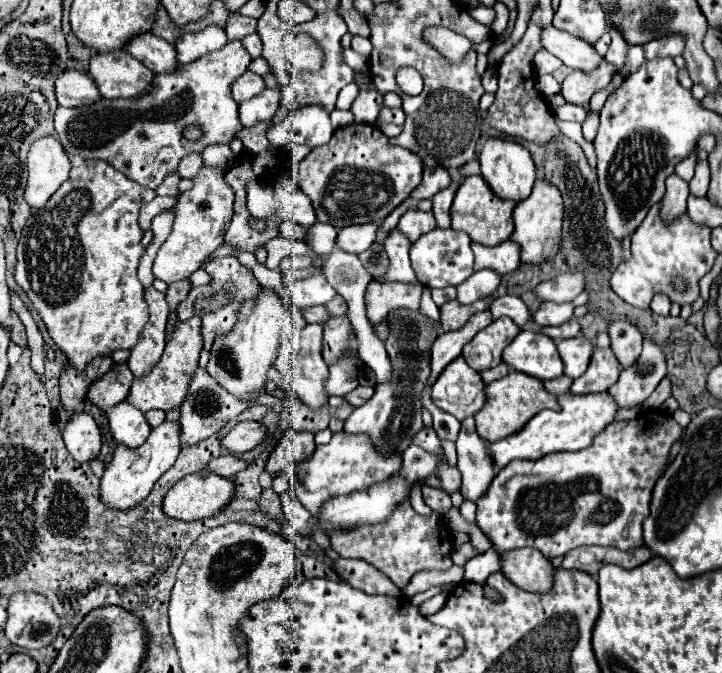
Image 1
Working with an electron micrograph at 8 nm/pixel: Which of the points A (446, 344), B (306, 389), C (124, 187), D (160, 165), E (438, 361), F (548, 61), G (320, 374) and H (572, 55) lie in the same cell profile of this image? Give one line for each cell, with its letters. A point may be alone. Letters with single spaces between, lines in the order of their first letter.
A E
B G
C
D
F
H

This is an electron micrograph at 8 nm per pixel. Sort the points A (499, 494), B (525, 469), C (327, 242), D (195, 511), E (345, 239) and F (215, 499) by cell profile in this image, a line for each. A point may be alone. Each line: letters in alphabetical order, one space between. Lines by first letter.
A B
C
D F
E

